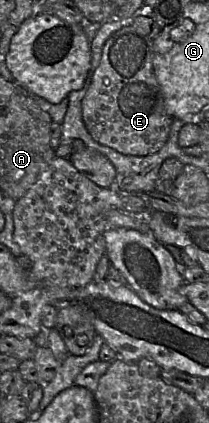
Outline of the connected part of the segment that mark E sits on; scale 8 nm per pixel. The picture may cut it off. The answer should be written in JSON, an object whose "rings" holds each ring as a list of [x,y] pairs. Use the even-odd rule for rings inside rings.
{"rings":[[[132,24],[111,35],[100,63],[91,70],[82,99],[83,122],[92,138],[119,153],[146,156],[166,143],[173,118],[168,114],[153,68],[153,40]]]}

